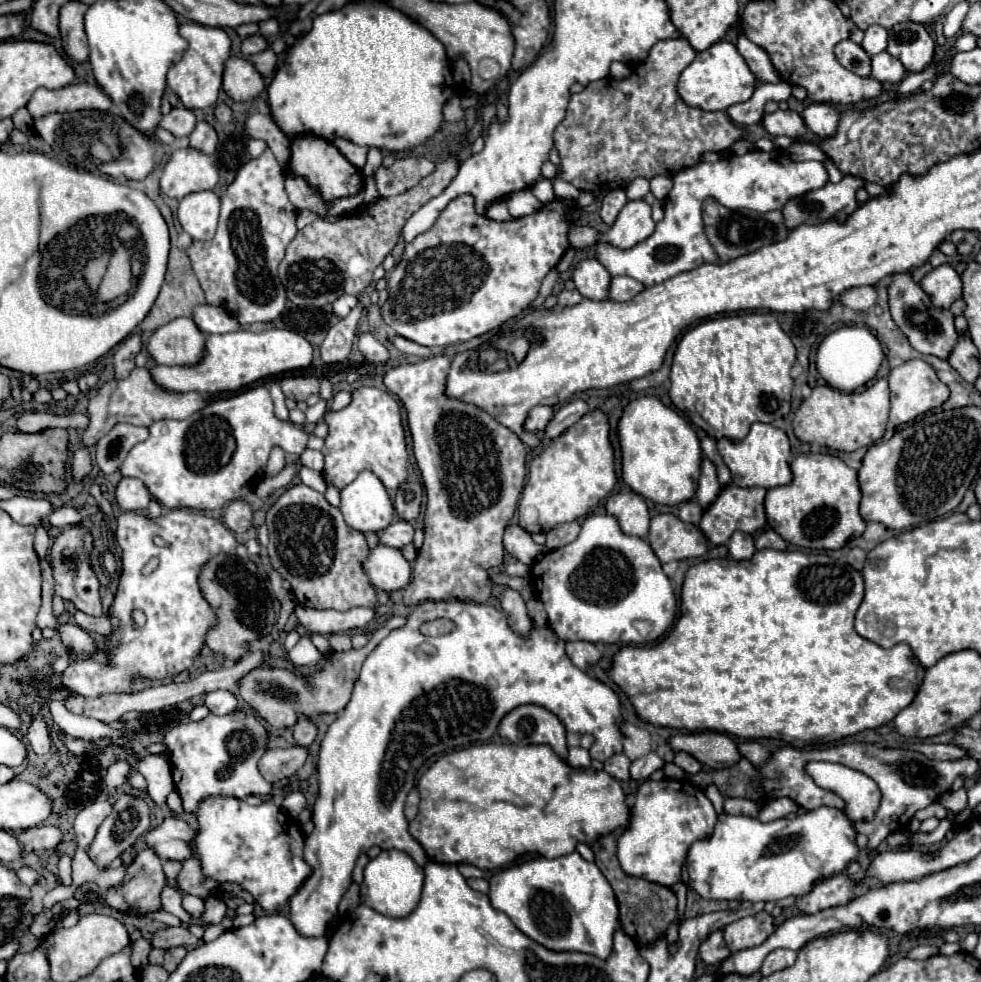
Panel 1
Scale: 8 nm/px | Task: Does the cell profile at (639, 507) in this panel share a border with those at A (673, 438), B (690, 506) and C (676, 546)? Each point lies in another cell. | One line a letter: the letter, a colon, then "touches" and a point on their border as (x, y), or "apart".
A: touches (636, 492)
B: apart
C: touches (648, 528)

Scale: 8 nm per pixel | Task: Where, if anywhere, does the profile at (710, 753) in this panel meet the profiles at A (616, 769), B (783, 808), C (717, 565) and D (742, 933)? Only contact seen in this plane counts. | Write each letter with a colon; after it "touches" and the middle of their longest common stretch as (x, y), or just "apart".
A: apart
B: apart
C: touches (708, 730)
D: apart

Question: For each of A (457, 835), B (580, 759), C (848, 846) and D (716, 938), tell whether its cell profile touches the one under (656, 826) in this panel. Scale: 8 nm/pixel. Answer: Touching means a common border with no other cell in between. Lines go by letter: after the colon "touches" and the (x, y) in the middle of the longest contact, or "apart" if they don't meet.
A: touches (629, 819)
B: apart
C: touches (702, 839)
D: apart

